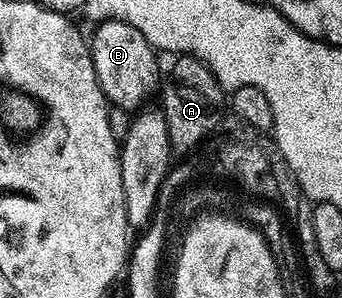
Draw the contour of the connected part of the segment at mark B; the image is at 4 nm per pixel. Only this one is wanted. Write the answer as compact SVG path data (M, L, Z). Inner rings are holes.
M116 18L104 19L96 27L99 28L89 35L89 46L93 69L97 73L97 81L101 85L103 95L111 107L138 112L154 91L156 94L161 83L159 63L155 60L157 52L149 45L149 41L145 41L145 37L141 37L137 29L133 29L133 25L125 21Z

